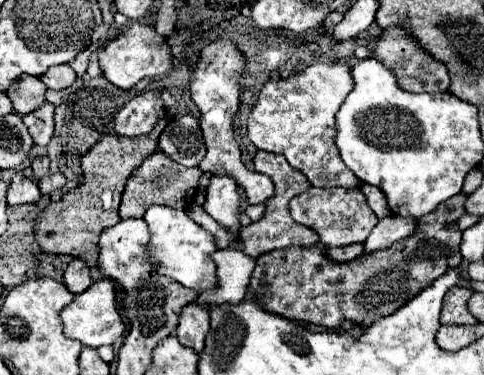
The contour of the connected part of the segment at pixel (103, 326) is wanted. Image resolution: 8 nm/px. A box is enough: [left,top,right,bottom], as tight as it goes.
[60,278,126,348]

